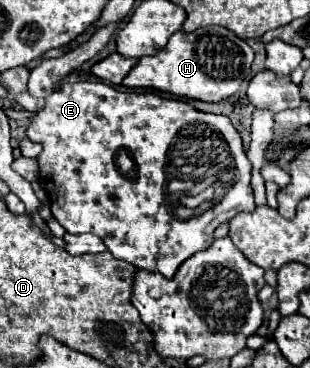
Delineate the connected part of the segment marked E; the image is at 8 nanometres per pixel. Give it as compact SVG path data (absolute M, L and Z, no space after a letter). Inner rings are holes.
M76 82L76 84L62 84L56 92L52 92L46 98L46 104L42 110L34 112L34 116L30 118L28 130L26 134L42 144L42 154L38 156L38 166L40 166L40 174L38 178L42 178L42 186L48 192L50 198L50 210L52 216L60 222L60 226L66 228L66 232L70 234L84 234L84 232L92 232L96 234L106 248L112 252L114 258L126 260L136 268L148 270L148 272L160 272L166 278L172 278L172 274L178 270L178 266L190 258L192 254L196 254L198 250L204 250L210 246L212 232L216 230L216 226L228 222L232 216L236 216L238 212L248 212L254 210L254 196L252 196L252 186L250 186L250 162L246 158L244 146L242 146L242 138L238 134L238 130L232 126L232 122L226 116L216 116L216 114L206 114L206 112L198 112L196 108L192 108L186 102L180 100L172 100L172 98L162 98L154 92L120 92L104 82ZM120 150L126 150L132 166L120 166L116 164L116 156Z

